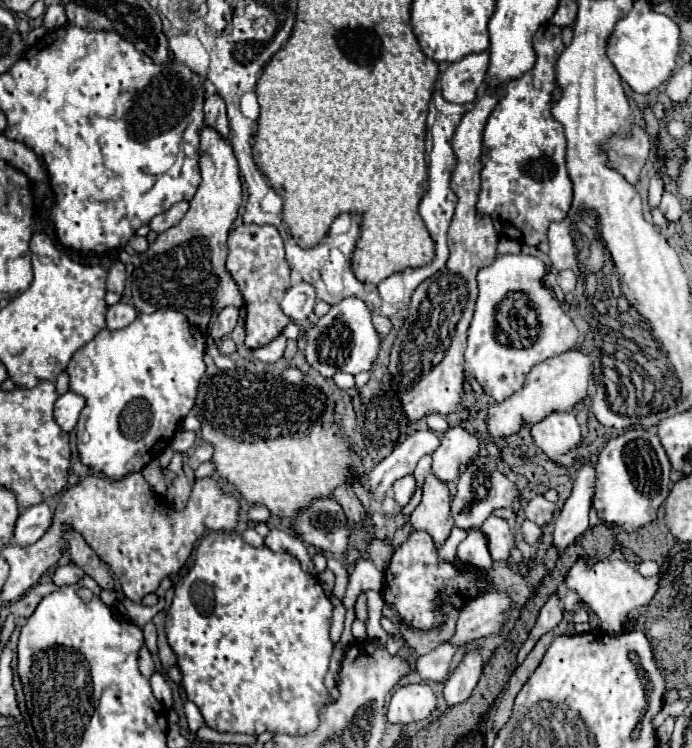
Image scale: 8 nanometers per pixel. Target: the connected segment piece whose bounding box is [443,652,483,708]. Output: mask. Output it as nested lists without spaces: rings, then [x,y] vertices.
[[[469,652],[465,656],[465,660],[459,664],[459,668],[455,670],[455,674],[445,682],[443,696],[445,696],[445,704],[449,708],[465,702],[471,696],[471,692],[475,690],[475,686],[479,682],[481,668],[483,668],[481,656],[477,652]]]

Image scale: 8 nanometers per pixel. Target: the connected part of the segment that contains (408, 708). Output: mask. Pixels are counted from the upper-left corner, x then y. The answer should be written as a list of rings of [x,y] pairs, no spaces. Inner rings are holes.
[[[411,684],[399,688],[387,710],[387,720],[397,724],[407,724],[411,720],[427,720],[437,706],[435,694],[425,684]]]

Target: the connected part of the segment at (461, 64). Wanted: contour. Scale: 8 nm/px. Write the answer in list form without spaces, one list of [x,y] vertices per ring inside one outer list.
[[[489,52],[469,54],[453,62],[441,76],[441,90],[447,102],[469,104],[475,100],[477,90],[483,86],[489,68]]]

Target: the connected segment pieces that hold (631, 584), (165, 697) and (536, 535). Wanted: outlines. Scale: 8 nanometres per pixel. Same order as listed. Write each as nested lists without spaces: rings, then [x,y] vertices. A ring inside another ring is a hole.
[[[579,560],[569,570],[567,580],[565,580],[567,588],[575,590],[579,598],[599,616],[601,630],[605,634],[615,634],[615,624],[621,624],[623,618],[627,618],[629,610],[645,608],[655,596],[655,592],[659,590],[659,582],[661,582],[661,574],[645,578],[625,560],[603,560],[593,566]]]
[[[155,670],[153,676],[151,676],[151,688],[153,688],[155,698],[157,698],[165,708],[171,708],[171,706],[173,706],[171,688],[169,688],[169,684],[163,680],[163,676],[161,676],[159,670]]]
[[[525,520],[525,522],[523,522],[523,526],[521,526],[521,532],[523,532],[523,538],[525,538],[525,542],[527,542],[527,544],[535,546],[535,544],[539,544],[539,542],[541,542],[543,528],[539,528],[537,524],[533,524],[533,522]]]

